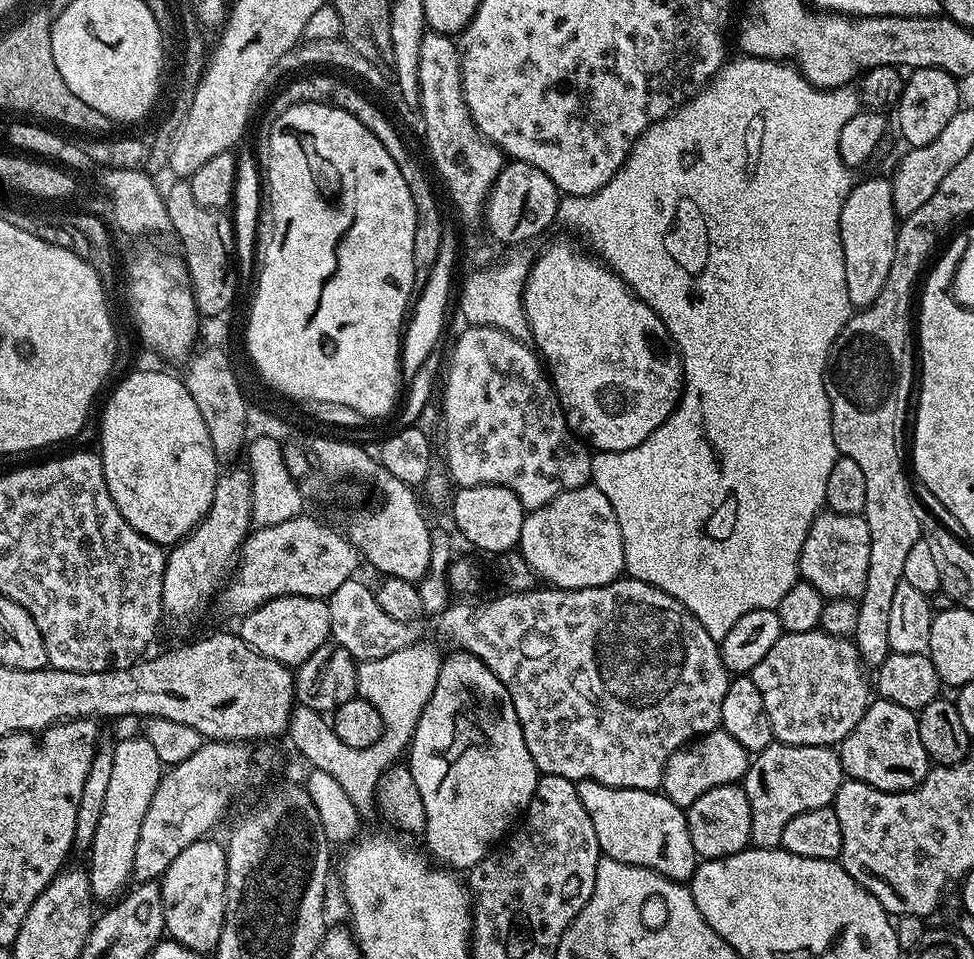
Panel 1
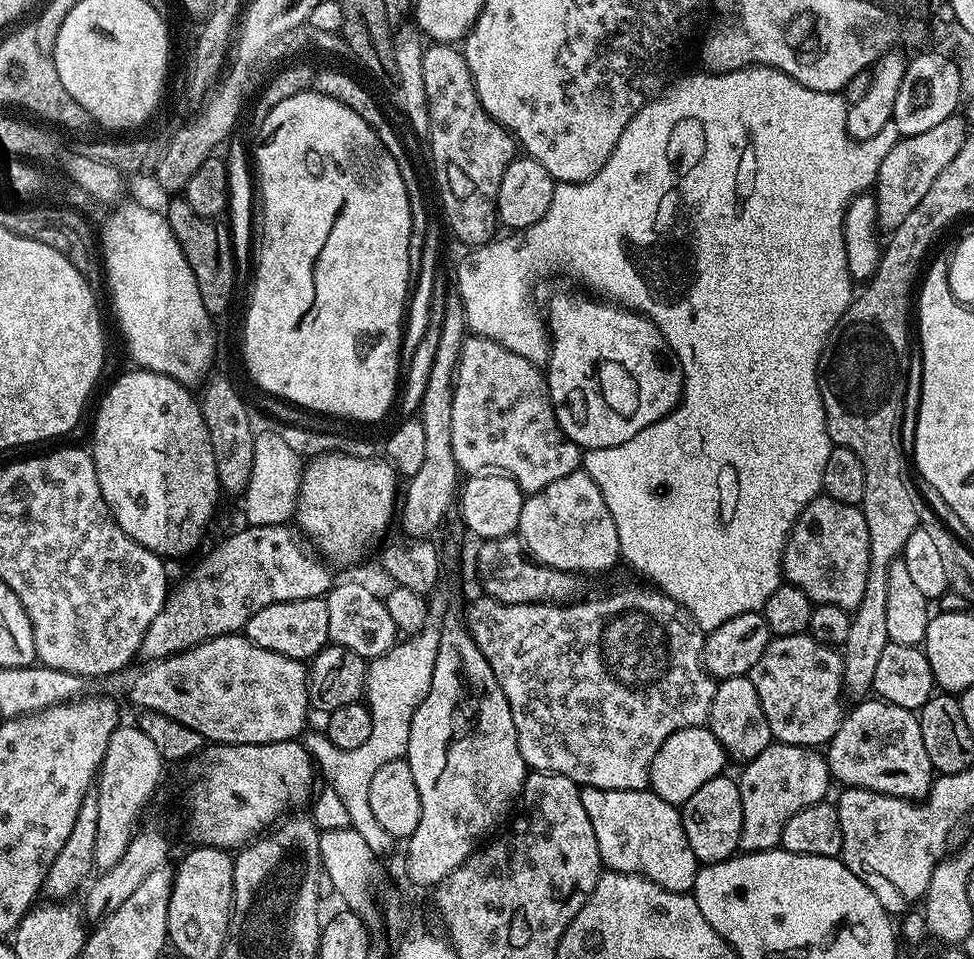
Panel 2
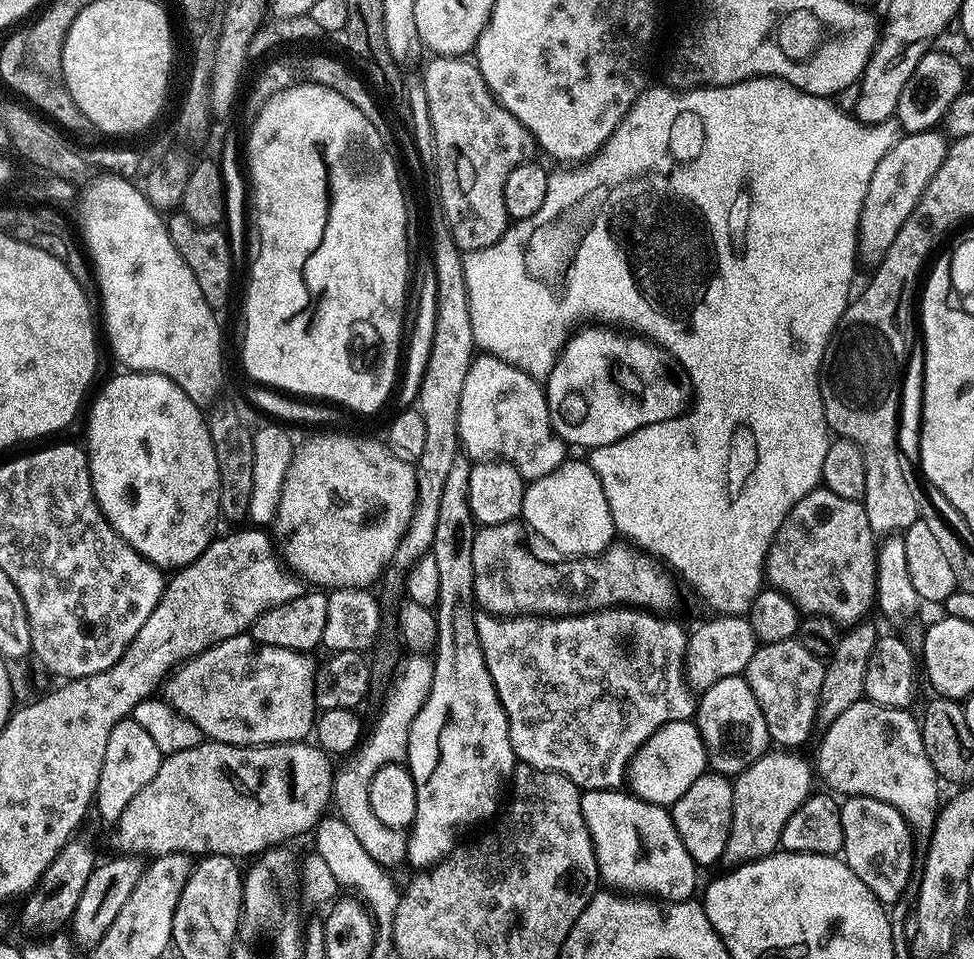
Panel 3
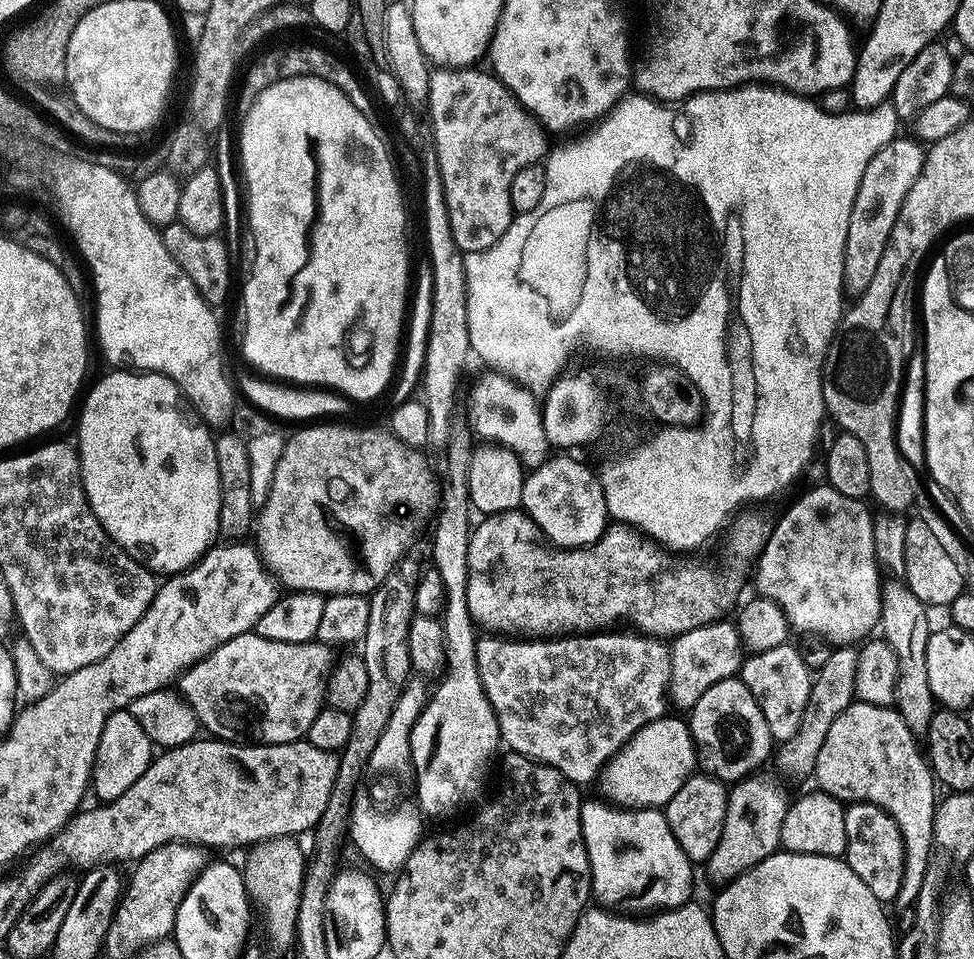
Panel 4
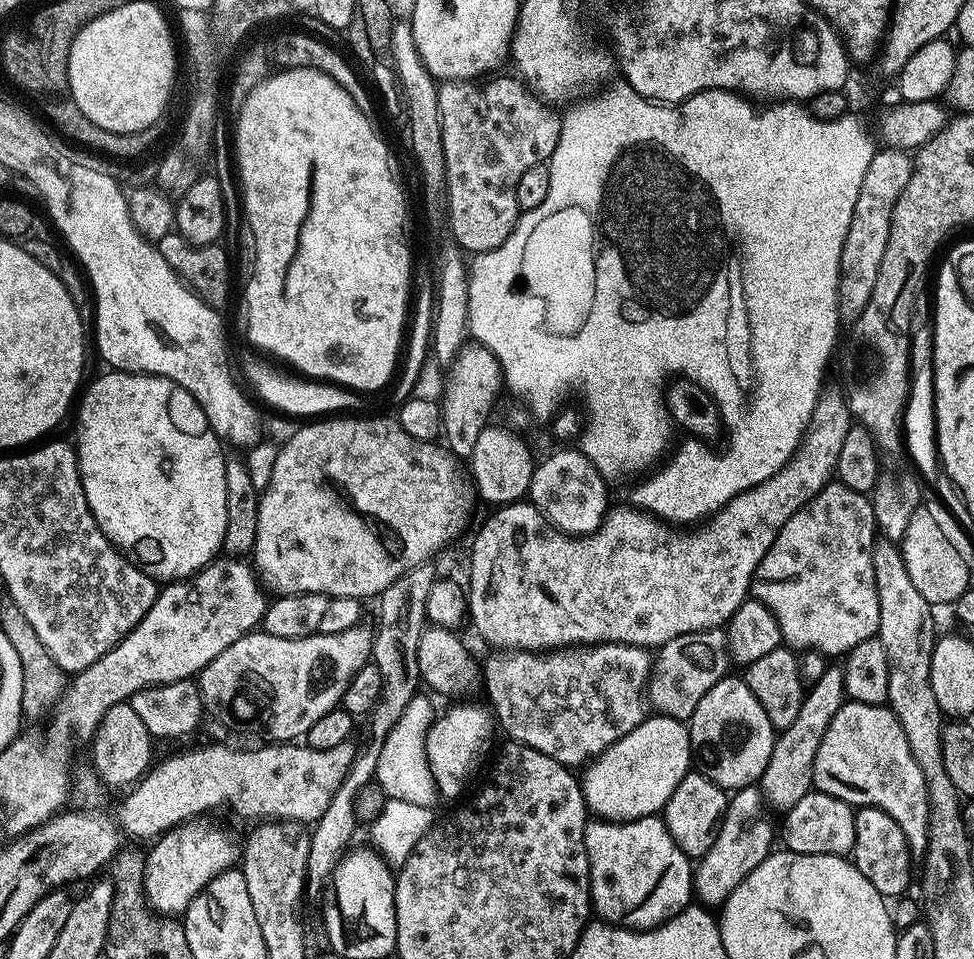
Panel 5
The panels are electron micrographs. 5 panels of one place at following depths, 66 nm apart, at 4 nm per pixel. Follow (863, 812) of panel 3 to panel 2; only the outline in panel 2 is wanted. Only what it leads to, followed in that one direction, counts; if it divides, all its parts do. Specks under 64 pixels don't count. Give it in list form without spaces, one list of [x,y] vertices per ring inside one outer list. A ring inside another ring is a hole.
[[[845,787],[843,791],[835,806],[842,822],[840,856],[844,865],[870,886],[886,911],[902,914],[925,895],[925,861],[934,843],[933,825],[923,807],[897,796],[883,796],[865,788]]]

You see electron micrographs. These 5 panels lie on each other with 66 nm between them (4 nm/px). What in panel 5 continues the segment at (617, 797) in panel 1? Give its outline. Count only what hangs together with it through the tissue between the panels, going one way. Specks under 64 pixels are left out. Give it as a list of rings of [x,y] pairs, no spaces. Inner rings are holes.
[[[659,815],[644,816],[641,820],[627,822],[589,823],[584,830],[584,845],[588,851],[588,879],[590,904],[601,921],[615,924],[618,928],[647,930],[677,916],[689,907],[694,896],[694,864],[670,834]]]

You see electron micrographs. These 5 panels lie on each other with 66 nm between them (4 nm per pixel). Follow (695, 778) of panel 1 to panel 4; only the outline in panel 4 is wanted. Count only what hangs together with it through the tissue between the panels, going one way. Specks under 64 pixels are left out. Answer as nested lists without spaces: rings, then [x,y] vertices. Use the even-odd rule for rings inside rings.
[[[661,718],[650,722],[642,730],[632,735],[631,740],[604,765],[598,785],[604,791],[603,799],[624,810],[664,806],[678,789],[688,781],[697,767],[696,745],[692,742],[692,730],[687,723],[680,720]]]

